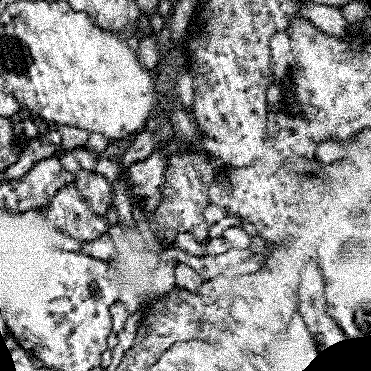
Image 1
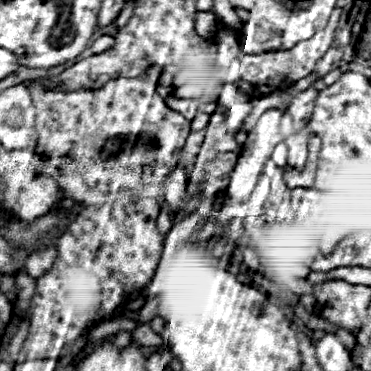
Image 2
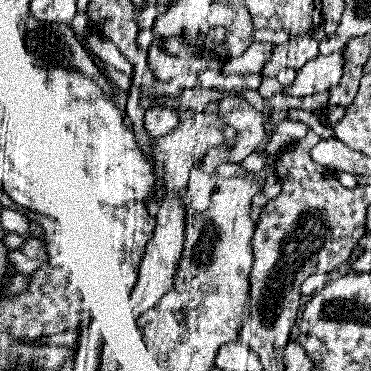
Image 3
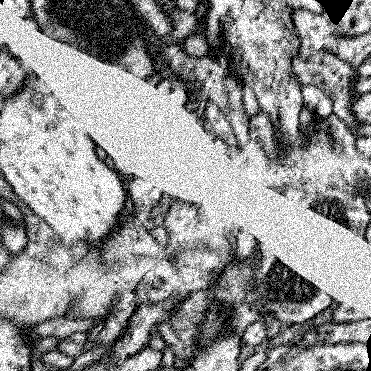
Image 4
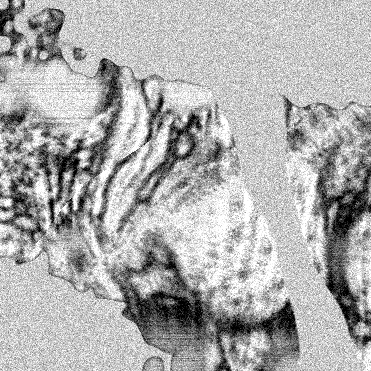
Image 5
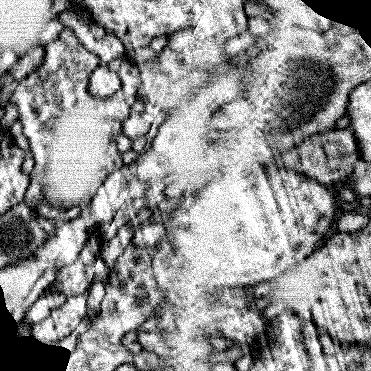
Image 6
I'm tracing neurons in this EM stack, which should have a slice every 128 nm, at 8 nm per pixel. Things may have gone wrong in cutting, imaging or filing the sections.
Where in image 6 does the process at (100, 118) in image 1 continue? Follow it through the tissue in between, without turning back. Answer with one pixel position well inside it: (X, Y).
(250, 232)

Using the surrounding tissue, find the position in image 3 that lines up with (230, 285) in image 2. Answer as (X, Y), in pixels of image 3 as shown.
(119, 124)

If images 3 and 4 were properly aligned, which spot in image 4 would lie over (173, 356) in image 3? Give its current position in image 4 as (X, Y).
(112, 342)

